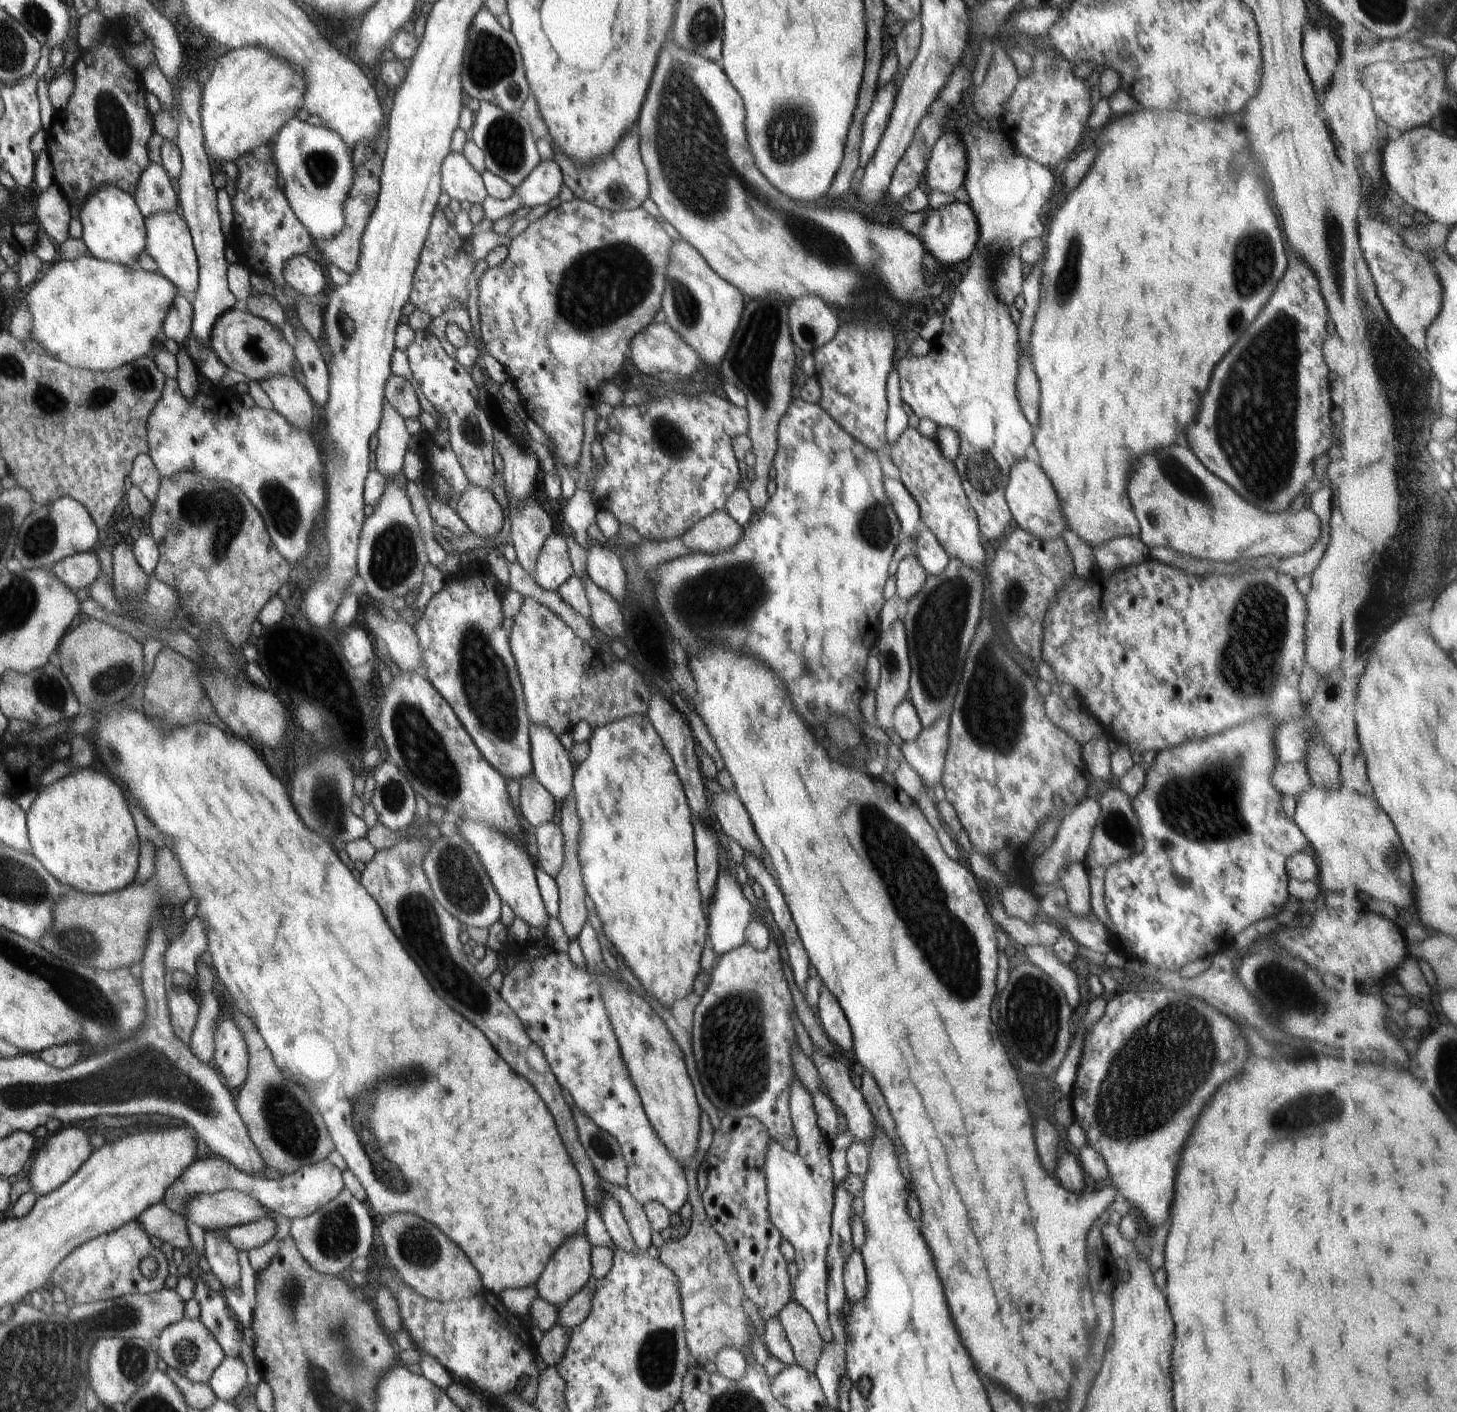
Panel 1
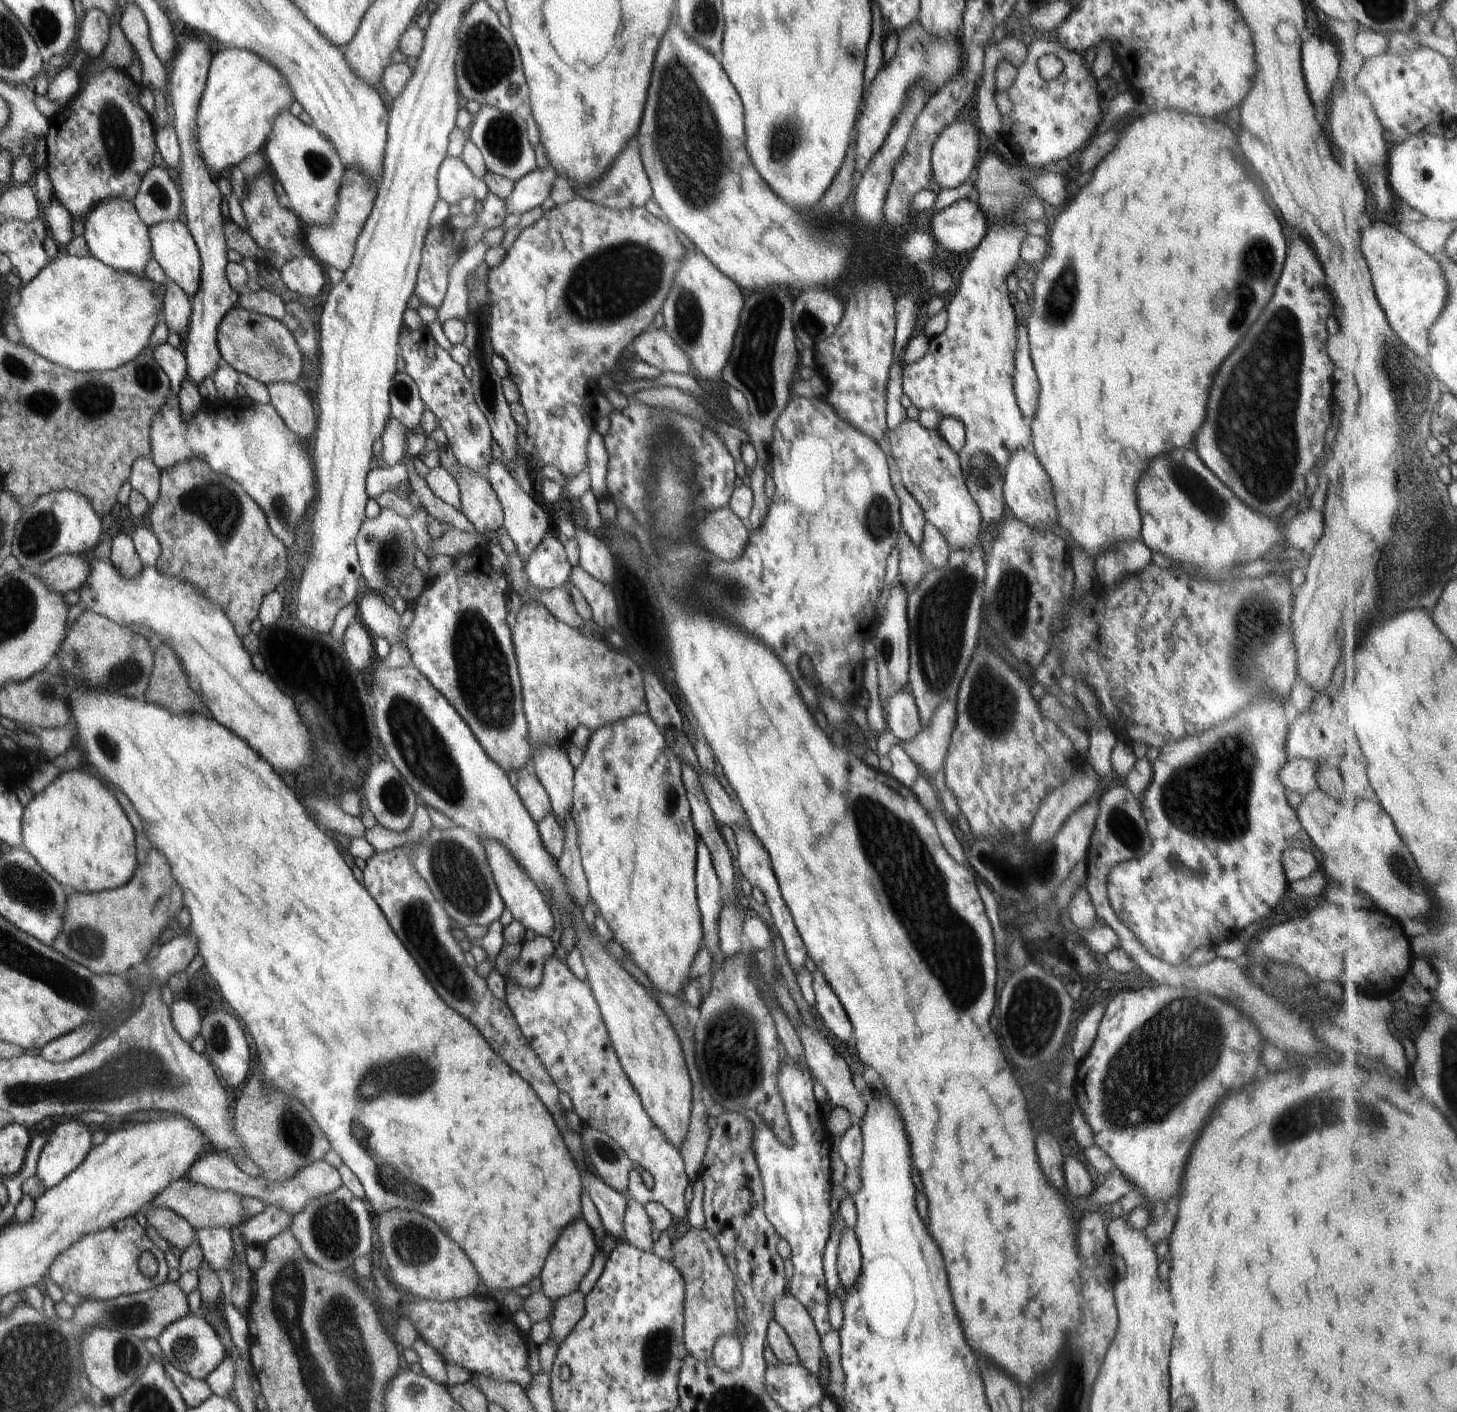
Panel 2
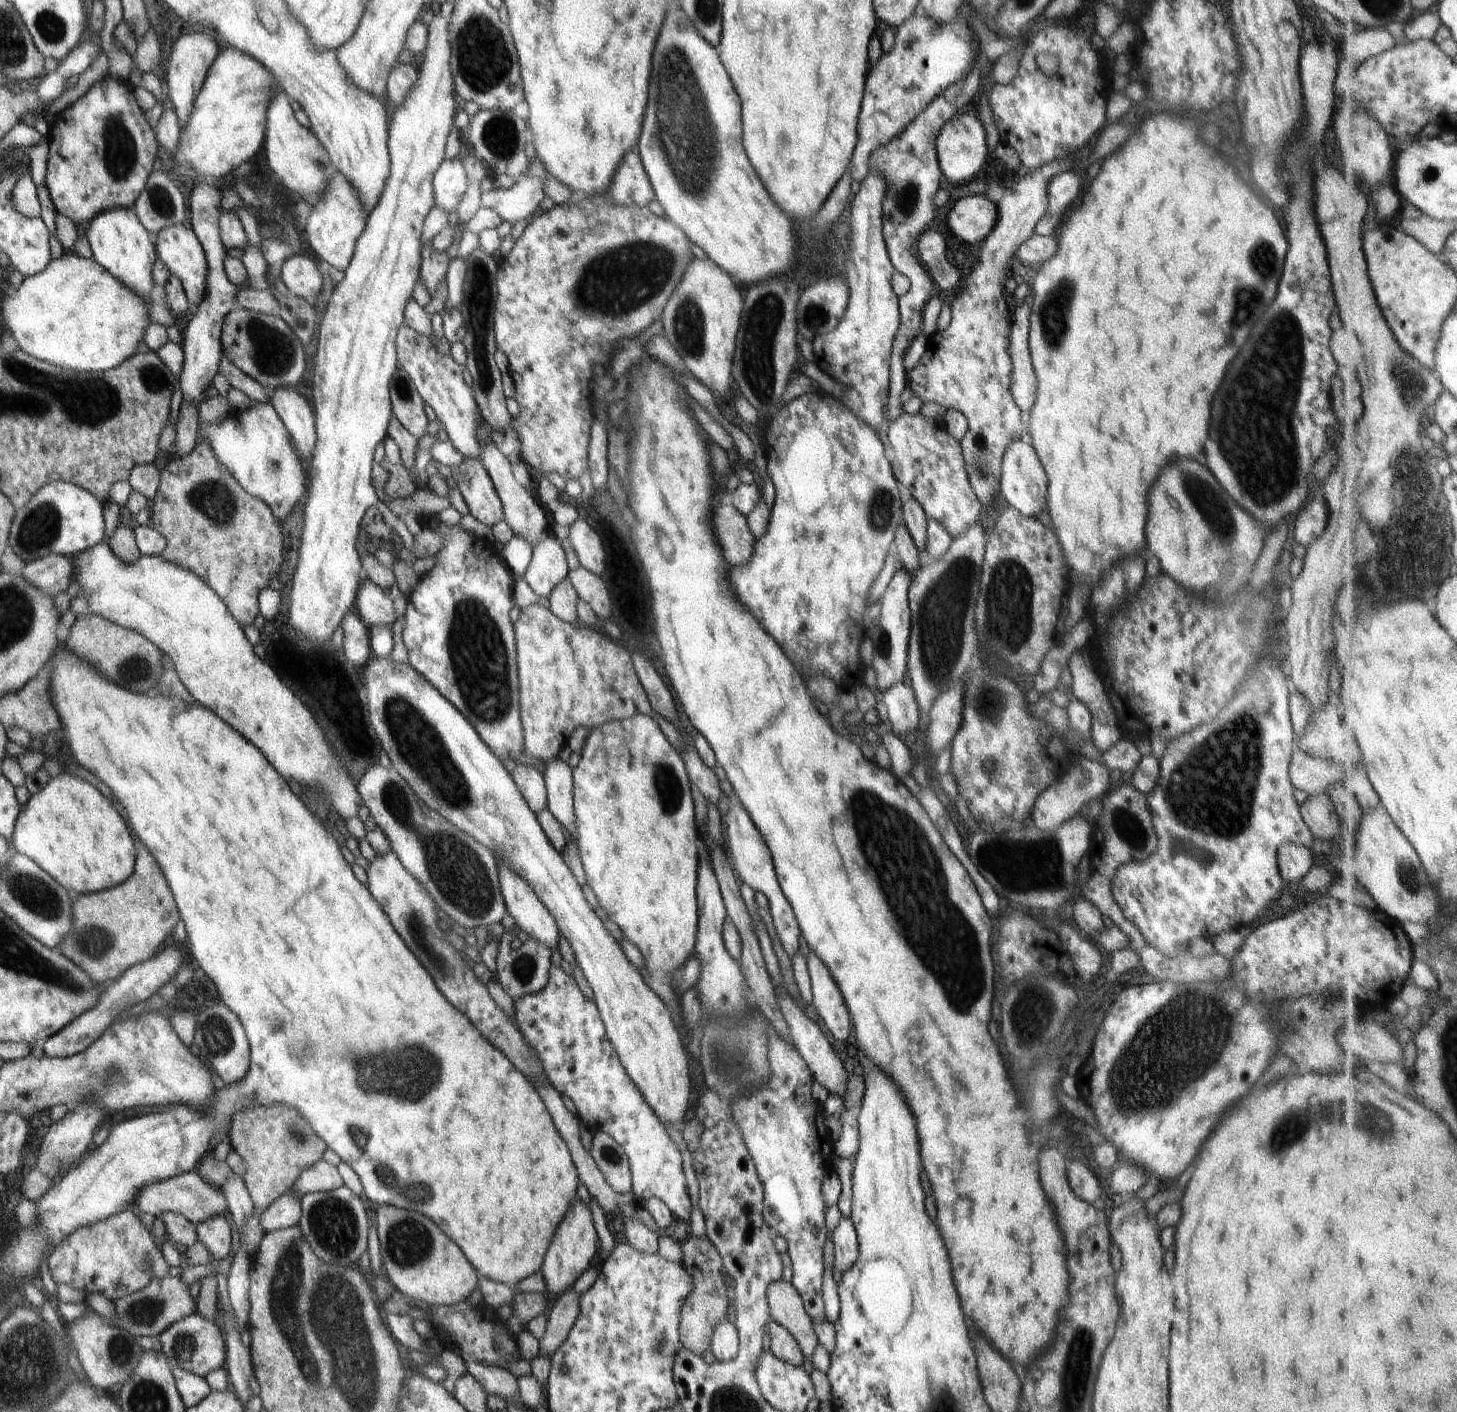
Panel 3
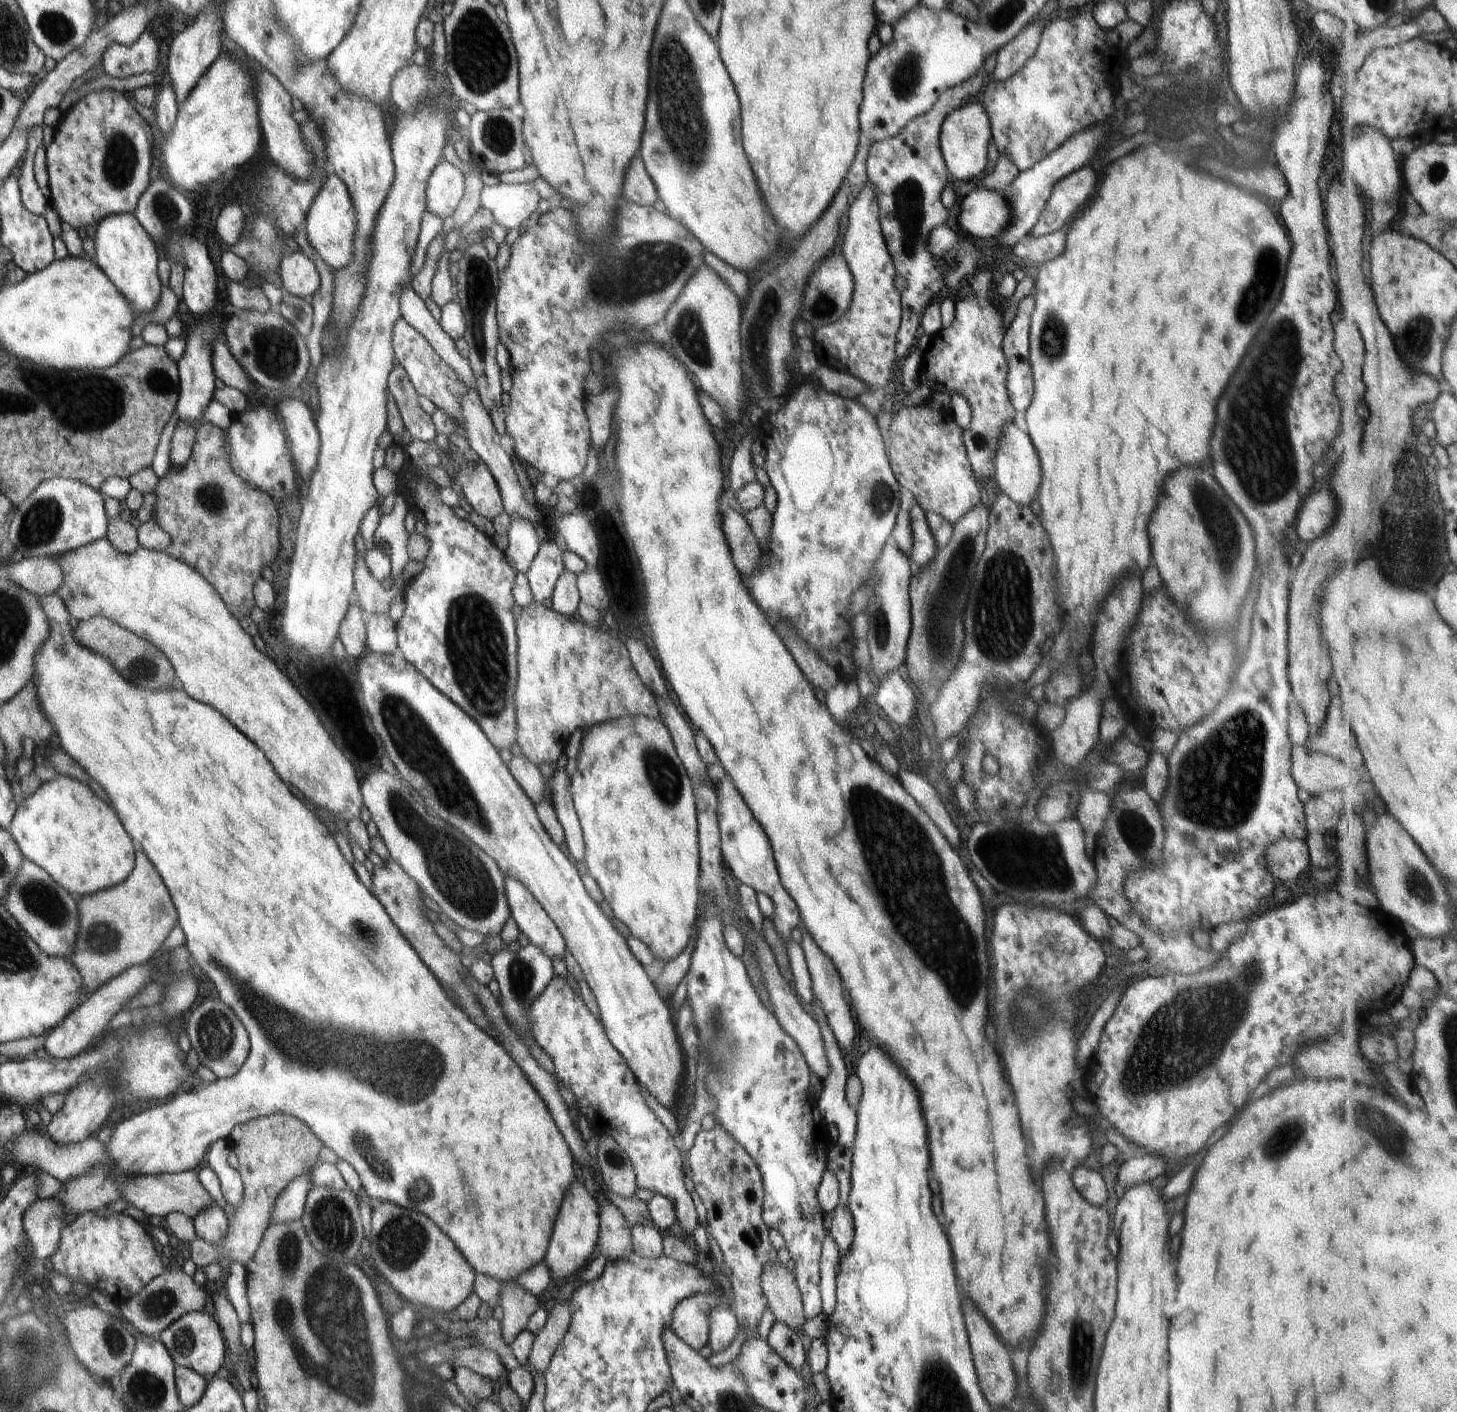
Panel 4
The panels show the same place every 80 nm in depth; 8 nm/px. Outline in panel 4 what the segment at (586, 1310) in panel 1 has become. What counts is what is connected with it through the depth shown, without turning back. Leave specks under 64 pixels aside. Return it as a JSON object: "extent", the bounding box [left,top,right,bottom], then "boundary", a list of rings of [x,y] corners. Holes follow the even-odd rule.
{"extent":[526,1300,571,1376],"boundary":[[[568,1300],[558,1301],[547,1314],[544,1327],[535,1336],[535,1342],[529,1355],[526,1368],[532,1376],[542,1373],[548,1368],[551,1356],[560,1344],[561,1338],[566,1334],[571,1321],[571,1312]]]}

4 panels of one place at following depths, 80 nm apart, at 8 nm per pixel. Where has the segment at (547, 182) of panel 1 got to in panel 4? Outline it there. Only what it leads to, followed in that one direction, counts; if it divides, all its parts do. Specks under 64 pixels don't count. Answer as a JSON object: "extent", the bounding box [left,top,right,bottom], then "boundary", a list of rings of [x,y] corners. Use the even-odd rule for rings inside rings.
{"extent":[480,182,540,230],"boundary":[[[532,182],[519,184],[499,183],[483,186],[480,191],[481,206],[487,208],[495,222],[506,228],[524,230],[537,216],[540,195]]]}

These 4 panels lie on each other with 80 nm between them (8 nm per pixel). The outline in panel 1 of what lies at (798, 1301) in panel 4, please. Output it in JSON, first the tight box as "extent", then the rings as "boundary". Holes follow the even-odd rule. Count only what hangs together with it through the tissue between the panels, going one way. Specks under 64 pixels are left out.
{"extent":[777,1300,824,1373],"boundary":[[[791,1300],[777,1315],[786,1331],[797,1365],[814,1373],[824,1342],[810,1313]]]}

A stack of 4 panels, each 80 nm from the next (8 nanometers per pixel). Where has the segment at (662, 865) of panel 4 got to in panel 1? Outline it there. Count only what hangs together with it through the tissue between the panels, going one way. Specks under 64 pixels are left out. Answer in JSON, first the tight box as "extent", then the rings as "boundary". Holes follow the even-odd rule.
{"extent":[573,714,708,1009],"boundary":[[[647,714],[630,715],[592,730],[588,746],[588,758],[580,764],[573,776],[573,791],[575,794],[577,815],[580,819],[577,859],[580,863],[582,886],[586,889],[587,895],[590,896],[592,902],[594,902],[598,920],[602,922],[602,934],[616,948],[616,952],[623,957],[624,965],[630,968],[632,974],[636,976],[638,982],[644,988],[644,992],[652,994],[662,1006],[670,1009],[676,1001],[682,1000],[694,992],[694,981],[697,974],[702,972],[701,954],[703,953],[703,948],[708,943],[706,910],[701,901],[702,897],[697,885],[696,849],[691,821],[693,812],[689,807],[682,783],[676,776],[674,763],[671,761],[669,752],[666,750],[662,739],[658,736]]]}

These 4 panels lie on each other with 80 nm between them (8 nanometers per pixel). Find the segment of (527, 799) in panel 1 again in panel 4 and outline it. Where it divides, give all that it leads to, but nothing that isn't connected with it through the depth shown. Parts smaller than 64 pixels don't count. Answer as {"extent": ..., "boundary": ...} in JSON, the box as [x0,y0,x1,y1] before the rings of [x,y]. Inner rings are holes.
{"extent":[507,754,546,806],"boundary":[[[517,754],[507,767],[534,806],[543,800],[546,784],[538,766],[524,755]]]}

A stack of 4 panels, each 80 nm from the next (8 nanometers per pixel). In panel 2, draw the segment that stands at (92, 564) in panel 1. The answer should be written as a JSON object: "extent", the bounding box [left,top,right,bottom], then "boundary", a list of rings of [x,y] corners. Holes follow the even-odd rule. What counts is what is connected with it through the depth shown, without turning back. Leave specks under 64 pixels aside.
{"extent":[33,555,91,594],"boundary":[[[58,555],[33,570],[47,587],[60,594],[78,591],[91,571],[89,557]]]}

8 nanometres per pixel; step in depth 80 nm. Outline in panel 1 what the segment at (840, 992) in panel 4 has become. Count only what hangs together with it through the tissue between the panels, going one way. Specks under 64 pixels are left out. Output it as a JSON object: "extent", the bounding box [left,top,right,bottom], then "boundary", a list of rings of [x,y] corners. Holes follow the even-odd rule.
{"extent":[817,984,854,1052],"boundary":[[[824,984],[819,994],[817,1008],[817,1017],[828,1038],[842,1050],[850,1052],[854,1048],[854,1043],[849,1022],[838,1001]]]}

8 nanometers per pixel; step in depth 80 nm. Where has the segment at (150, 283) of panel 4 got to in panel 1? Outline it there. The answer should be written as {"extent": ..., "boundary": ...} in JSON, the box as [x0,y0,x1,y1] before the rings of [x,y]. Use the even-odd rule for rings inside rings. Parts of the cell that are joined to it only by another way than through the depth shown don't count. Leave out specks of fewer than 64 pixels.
{"extent":[75,184,146,267],"boundary":[[[103,184],[83,200],[75,215],[83,226],[81,239],[90,255],[101,261],[137,267],[137,256],[145,250],[146,231],[134,196],[117,186]]]}

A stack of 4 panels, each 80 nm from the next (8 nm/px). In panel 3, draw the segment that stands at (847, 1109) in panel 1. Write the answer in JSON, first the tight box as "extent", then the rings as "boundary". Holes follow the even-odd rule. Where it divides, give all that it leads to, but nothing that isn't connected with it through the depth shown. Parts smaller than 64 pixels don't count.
{"extent":[775,984,850,1100],"boundary":[[[784,984],[780,989],[775,988],[775,997],[788,1023],[788,1028],[793,1038],[793,1046],[796,1047],[800,1056],[806,1061],[808,1068],[812,1071],[813,1079],[824,1086],[830,1095],[842,1097],[843,1100],[847,1093],[847,1082],[850,1075],[844,1069],[843,1061],[838,1058],[838,1055],[832,1049],[832,1045],[828,1043],[826,1036],[820,1031],[820,1027],[811,1021],[798,1004],[794,1002]]]}

